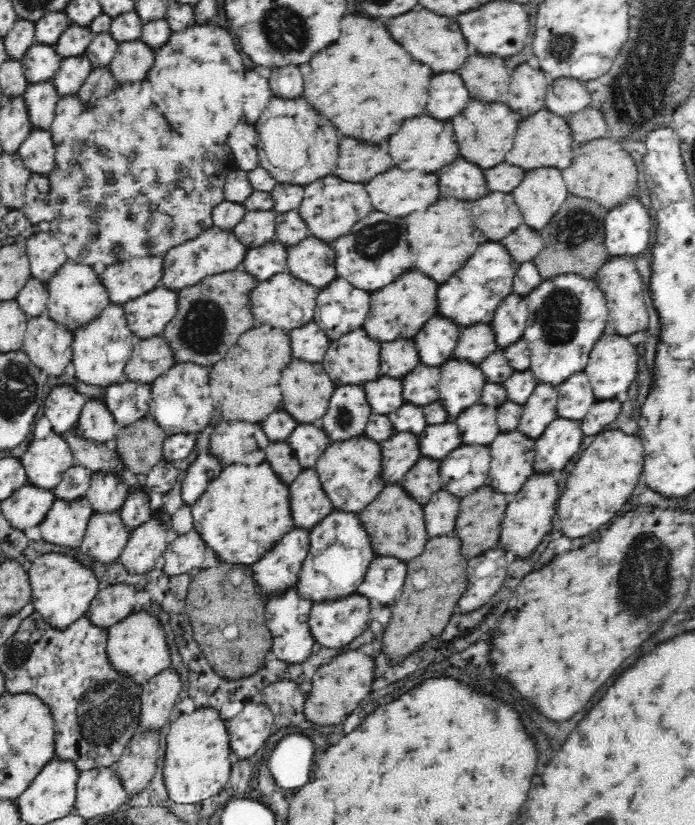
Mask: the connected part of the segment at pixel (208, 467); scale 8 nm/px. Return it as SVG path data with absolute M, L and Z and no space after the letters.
M200 454L196 462L191 464L182 480L182 499L186 506L193 506L194 502L206 492L208 484L218 476L222 466L210 454Z

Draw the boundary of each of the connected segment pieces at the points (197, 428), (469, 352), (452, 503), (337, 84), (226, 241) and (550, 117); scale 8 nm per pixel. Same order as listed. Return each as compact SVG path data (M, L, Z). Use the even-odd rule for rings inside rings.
M175 364L166 374L150 384L149 415L169 435L202 432L210 424L214 398L210 394L210 380L206 368L198 364Z
M475 324L472 327L462 329L458 346L454 350L456 360L466 360L466 362L479 366L492 353L500 350L496 344L494 331L487 324Z
M436 492L432 500L424 506L424 520L428 539L434 536L452 535L458 518L460 499L450 496L448 492Z
M350 16L342 20L342 36L326 52L318 52L308 64L300 66L304 76L304 98L316 112L324 114L344 136L354 140L364 140L368 144L380 144L390 138L394 132L400 132L404 120L414 118L418 114L426 114L428 102L428 84L432 78L430 68L410 60L404 48L396 44L386 32L382 20L366 20L358 16Z
M214 226L204 228L198 236L176 246L176 248L170 248L164 254L164 258L162 258L162 284L170 290L194 286L206 276L236 270L236 266L244 260L244 256L246 256L246 248L242 246L242 242L238 242L238 238L231 230L222 230Z
M548 110L540 111L530 120L519 122L518 134L514 140L514 148L508 152L506 162L512 166L520 166L522 170L536 170L536 168L555 168L564 171L572 164L572 148L576 142L564 117L560 117Z

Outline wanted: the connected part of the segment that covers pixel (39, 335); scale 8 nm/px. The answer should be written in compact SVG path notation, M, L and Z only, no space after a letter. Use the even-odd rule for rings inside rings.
M42 314L37 318L28 318L23 337L21 349L32 364L49 377L64 374L72 360L72 332L60 327L47 314Z

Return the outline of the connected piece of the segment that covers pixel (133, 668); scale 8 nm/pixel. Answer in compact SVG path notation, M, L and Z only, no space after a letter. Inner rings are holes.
M146 612L133 613L124 622L107 630L106 654L110 670L118 673L118 676L127 682L139 686L140 689L158 673L164 672L171 666L163 628Z

